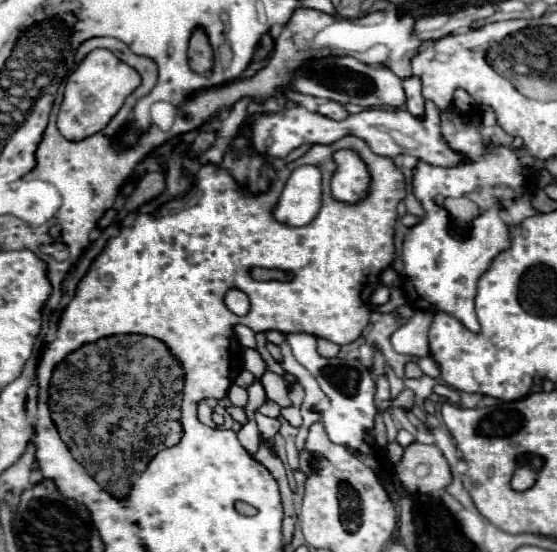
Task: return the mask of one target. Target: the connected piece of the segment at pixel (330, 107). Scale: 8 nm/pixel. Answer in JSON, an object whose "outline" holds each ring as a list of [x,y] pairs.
{"outline":[[[327,100],[327,102],[323,102],[321,106],[319,106],[319,110],[317,110],[321,116],[327,116],[327,118],[333,118],[333,120],[343,120],[345,116],[347,116],[347,112],[345,112],[345,108],[341,106],[341,104],[337,104],[337,102],[331,102],[331,100]]]}

